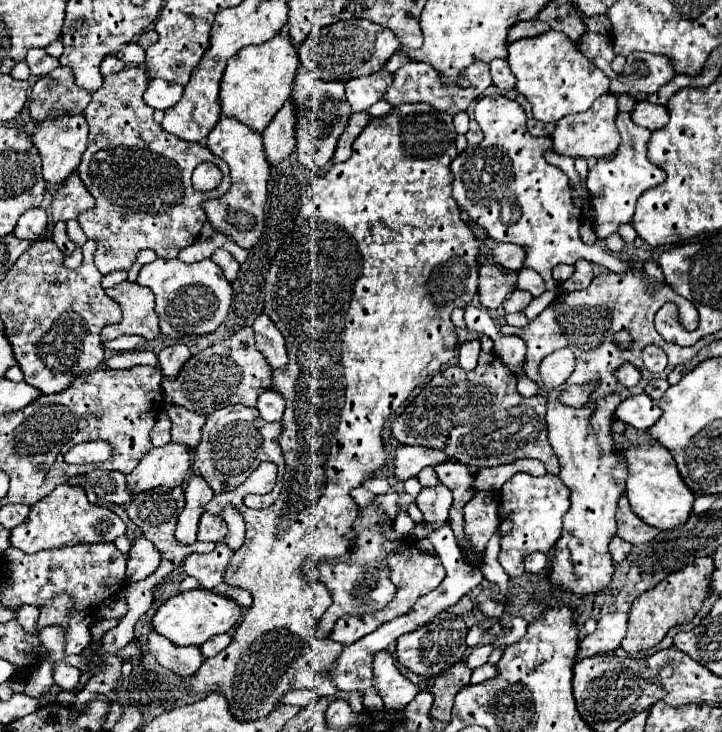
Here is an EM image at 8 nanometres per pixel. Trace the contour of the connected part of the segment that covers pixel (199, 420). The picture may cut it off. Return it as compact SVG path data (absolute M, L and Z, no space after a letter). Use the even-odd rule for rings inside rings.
M168 405L168 417L172 421L172 441L184 441L186 445L198 447L202 437L202 427L206 423L204 415L198 415L194 411L188 411L180 405Z

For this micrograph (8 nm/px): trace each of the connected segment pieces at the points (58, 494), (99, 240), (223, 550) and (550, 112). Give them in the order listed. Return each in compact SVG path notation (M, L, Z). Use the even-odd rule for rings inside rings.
M64 483L30 507L28 519L12 529L10 545L22 549L24 553L38 553L76 543L112 543L122 535L126 535L126 523L114 511L102 507L100 503L90 503L82 487Z
M126 65L120 73L104 77L102 87L92 95L90 105L84 109L90 135L78 175L96 205L86 209L78 217L78 223L86 237L98 245L94 263L102 275L114 269L128 271L140 249L152 249L158 257L174 259L180 249L198 239L206 221L202 203L220 197L230 187L230 175L224 161L218 161L218 157L200 143L168 135L160 123L152 119L154 109L144 101L146 85L144 65ZM204 161L218 165L222 171L222 183L210 193L198 193L190 179L194 167ZM108 247L114 249L114 257L104 257Z
M216 543L216 549L208 555L192 553L182 561L180 573L194 577L202 587L214 589L224 581L224 571L232 559L234 551L226 543Z
M546 31L538 37L514 41L508 45L508 63L516 75L516 89L530 101L538 121L554 123L564 115L586 111L594 99L608 93L610 79L562 31Z

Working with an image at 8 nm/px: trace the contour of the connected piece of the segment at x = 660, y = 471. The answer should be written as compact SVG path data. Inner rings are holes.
M634 445L630 449L622 449L620 453L628 463L630 475L626 481L626 497L630 499L634 513L658 529L672 529L684 523L690 517L696 493L682 481L670 451L662 445Z

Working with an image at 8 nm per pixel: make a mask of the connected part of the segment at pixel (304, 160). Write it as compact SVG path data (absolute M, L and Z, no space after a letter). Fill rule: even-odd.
M300 73L294 79L294 91L292 91L292 105L296 109L296 155L298 161L310 169L312 173L320 173L332 159L336 151L338 137L348 125L348 119L352 115L350 103L346 101L344 85L328 83L322 79L312 77L312 73Z

